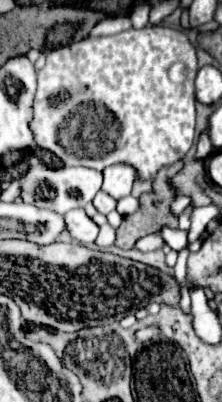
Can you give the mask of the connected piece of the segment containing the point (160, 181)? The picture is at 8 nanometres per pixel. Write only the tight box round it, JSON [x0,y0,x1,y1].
[116,165,180,249]

